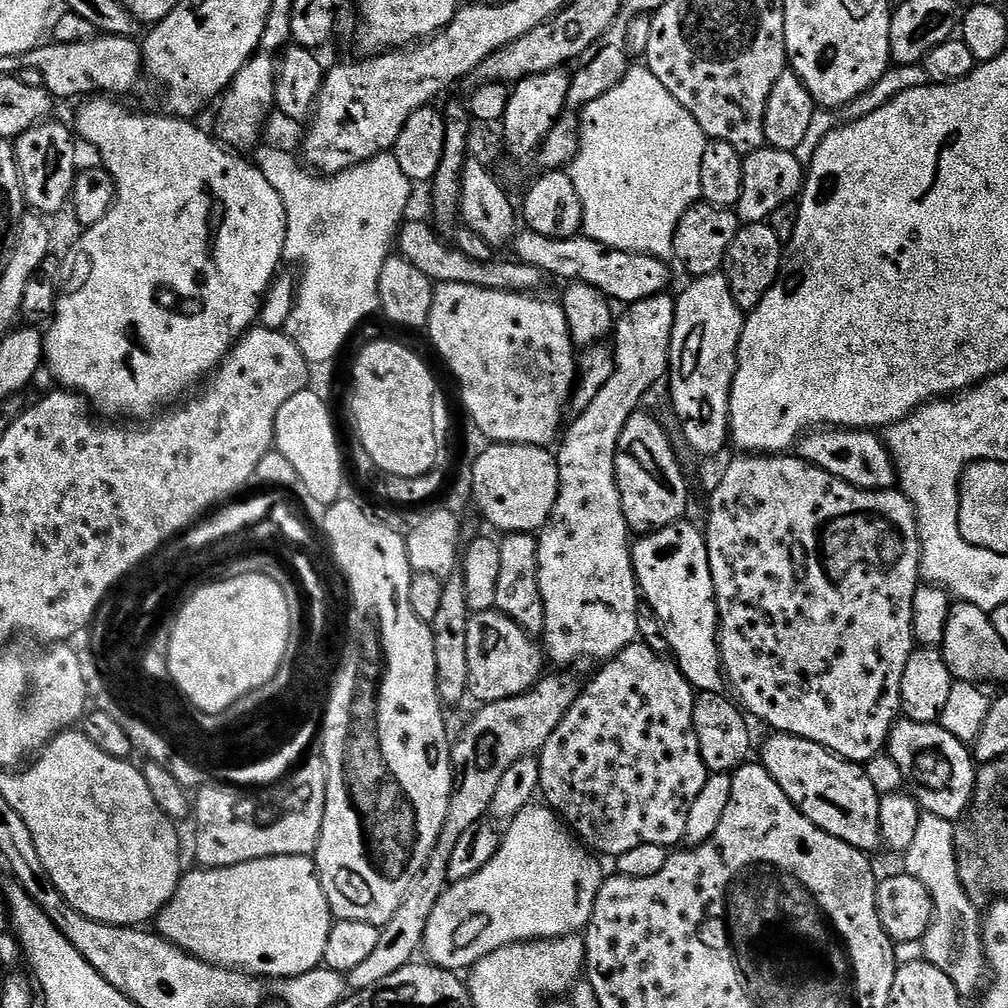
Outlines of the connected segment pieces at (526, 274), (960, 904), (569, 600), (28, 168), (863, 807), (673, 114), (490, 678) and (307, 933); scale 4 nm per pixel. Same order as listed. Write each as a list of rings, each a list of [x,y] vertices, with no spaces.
[[[409,219],[400,225],[398,233],[399,255],[404,256],[406,262],[410,262],[410,266],[422,270],[422,274],[426,274],[426,278],[431,280],[433,285],[465,284],[466,286],[478,286],[482,290],[536,294],[543,289],[540,287],[546,283],[544,272],[534,266],[526,266],[512,258],[507,258],[508,260],[493,258],[486,261],[476,261],[474,258],[462,254],[462,250],[455,248],[449,241],[447,244],[439,236],[441,233],[431,223],[428,223],[428,225],[423,224],[420,220],[411,220]]]
[[[921,813],[913,844],[903,853],[905,875],[916,878],[930,892],[934,914],[930,927],[920,941],[923,959],[946,974],[962,998],[977,992],[986,978],[987,957],[984,954],[983,921],[979,907],[966,894],[957,872],[954,846],[955,823],[951,820]]]
[[[661,294],[651,296],[650,298],[642,298],[638,302],[627,305],[623,311],[624,313],[621,316],[619,313],[618,319],[614,324],[614,351],[616,354],[614,374],[610,374],[610,382],[606,382],[606,386],[602,386],[601,392],[595,396],[594,402],[590,402],[590,406],[586,406],[586,410],[575,417],[577,420],[572,425],[570,425],[571,423],[567,425],[566,431],[559,441],[558,449],[560,448],[560,452],[557,451],[555,453],[556,461],[558,462],[558,482],[560,483],[558,498],[554,502],[554,510],[550,514],[550,518],[538,533],[538,586],[542,590],[542,602],[546,606],[546,622],[544,623],[544,631],[542,633],[542,648],[546,653],[547,659],[551,663],[553,660],[556,664],[576,664],[579,660],[600,660],[599,662],[607,662],[612,657],[618,655],[623,648],[628,648],[632,644],[637,643],[640,635],[640,631],[638,630],[638,610],[642,603],[642,597],[636,582],[636,571],[632,565],[632,549],[630,547],[630,539],[628,540],[630,529],[626,518],[622,514],[622,498],[618,494],[616,447],[618,446],[618,438],[622,438],[622,430],[626,426],[626,422],[630,422],[632,415],[643,405],[640,403],[643,402],[644,395],[659,380],[661,383],[667,377],[668,351],[670,350],[674,320],[676,318],[676,301],[671,295]]]
[[[52,118],[43,124],[35,124],[14,140],[24,203],[33,213],[45,218],[53,218],[52,216],[58,215],[63,208],[65,211],[72,199],[72,183],[76,180],[78,171],[78,163],[76,164],[78,140],[73,129],[69,125],[68,128],[64,124],[59,124],[56,118]]]
[[[785,732],[772,734],[765,742],[762,763],[774,782],[782,786],[786,798],[790,798],[790,802],[794,802],[799,812],[810,818],[814,826],[865,854],[872,854],[876,847],[881,847],[878,822],[881,793],[874,790],[874,782],[870,782],[861,765],[851,764],[806,738]]]
[[[647,66],[629,67],[628,73],[602,98],[594,98],[579,113],[580,149],[570,165],[574,190],[582,202],[583,235],[619,252],[637,252],[667,261],[672,256],[672,239],[682,214],[700,200],[702,154],[708,145],[702,126],[654,78]]]
[[[477,612],[466,630],[466,663],[470,666],[468,696],[481,705],[514,698],[530,691],[545,671],[546,656],[541,645],[501,612]]]
[[[275,856],[274,858],[255,860],[254,862],[242,862],[238,866],[226,866],[225,868],[201,868],[196,866],[193,869],[193,872],[185,871],[181,875],[170,902],[154,921],[155,931],[164,939],[169,940],[175,948],[189,952],[191,956],[197,956],[199,960],[205,960],[208,964],[216,964],[220,968],[235,968],[257,978],[301,976],[323,965],[324,955],[326,954],[326,938],[330,938],[334,917],[330,902],[322,890],[320,876],[316,873],[316,861],[312,856]]]

